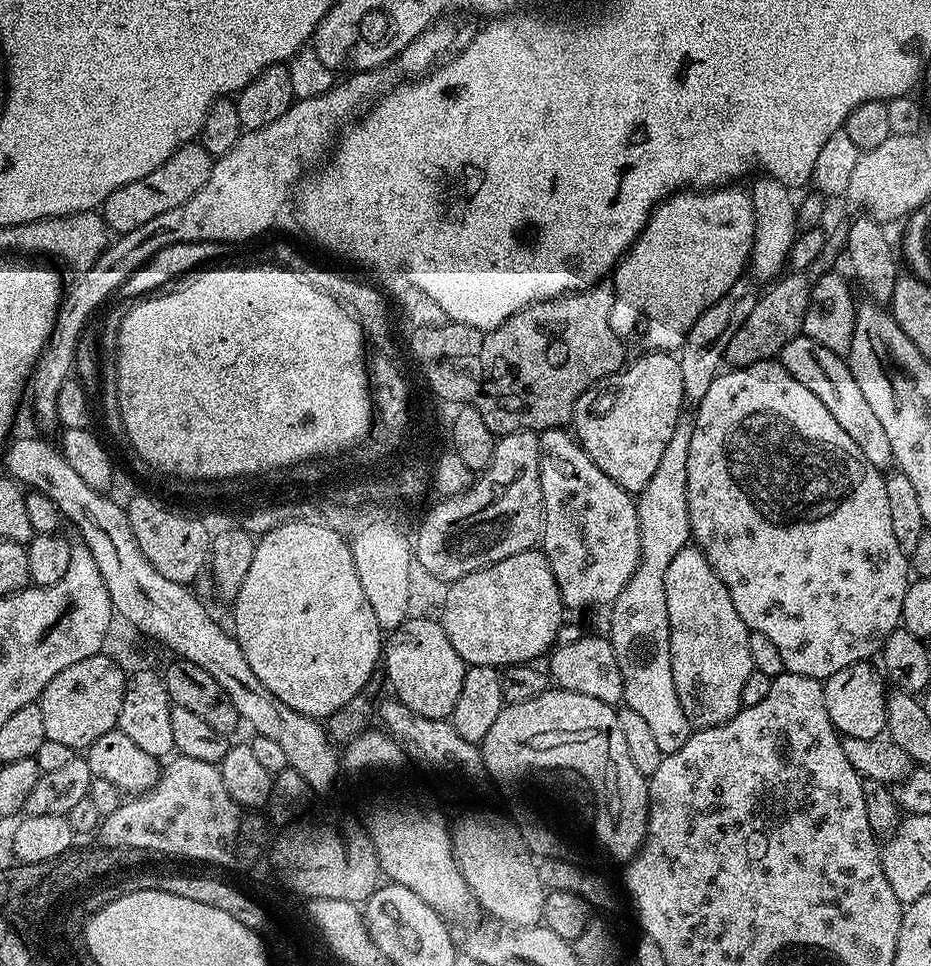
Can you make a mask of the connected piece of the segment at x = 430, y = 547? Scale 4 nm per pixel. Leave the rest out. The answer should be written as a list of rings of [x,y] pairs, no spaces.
[[[506,432],[497,439],[494,454],[484,471],[473,479],[472,485],[457,496],[445,496],[424,516],[414,536],[414,560],[435,577],[451,582],[519,552],[537,547],[540,529],[544,526],[542,486],[540,485],[540,437],[535,432]]]

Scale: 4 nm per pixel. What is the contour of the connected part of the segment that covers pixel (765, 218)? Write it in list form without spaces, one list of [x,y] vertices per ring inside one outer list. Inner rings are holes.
[[[759,178],[752,184],[752,246],[750,272],[757,281],[772,282],[785,271],[789,263],[792,244],[798,239],[796,228],[797,201],[791,200],[787,184],[774,178]],[[752,268],[752,271],[751,271]]]

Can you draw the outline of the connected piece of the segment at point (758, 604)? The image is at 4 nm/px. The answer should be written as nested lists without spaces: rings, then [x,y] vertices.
[[[775,359],[721,371],[710,384],[706,396],[695,405],[694,412],[690,454],[686,457],[691,539],[711,562],[718,578],[722,578],[726,590],[730,590],[730,602],[734,602],[734,610],[738,610],[738,618],[742,618],[749,630],[766,634],[766,638],[771,638],[774,646],[778,646],[785,672],[813,676],[823,682],[838,674],[838,670],[846,670],[846,666],[854,666],[863,660],[871,661],[872,655],[883,649],[888,635],[901,627],[902,602],[910,583],[909,557],[898,546],[898,538],[894,538],[894,522],[890,518],[890,505],[886,498],[885,473],[866,462],[862,450],[858,450],[850,434],[838,426],[834,414],[830,414],[830,410],[822,406],[822,401],[811,390],[806,390],[806,386],[802,386],[802,382],[798,382],[794,374],[787,372]]]

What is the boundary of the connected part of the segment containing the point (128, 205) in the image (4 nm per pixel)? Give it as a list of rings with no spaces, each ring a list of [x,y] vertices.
[[[198,142],[184,144],[177,152],[170,154],[158,170],[146,174],[146,178],[138,178],[138,182],[126,182],[126,186],[118,186],[110,198],[102,206],[102,215],[105,224],[113,233],[123,234],[130,230],[138,230],[145,222],[158,218],[158,214],[166,214],[166,210],[174,210],[174,206],[182,206],[206,182],[212,173],[214,158]]]

